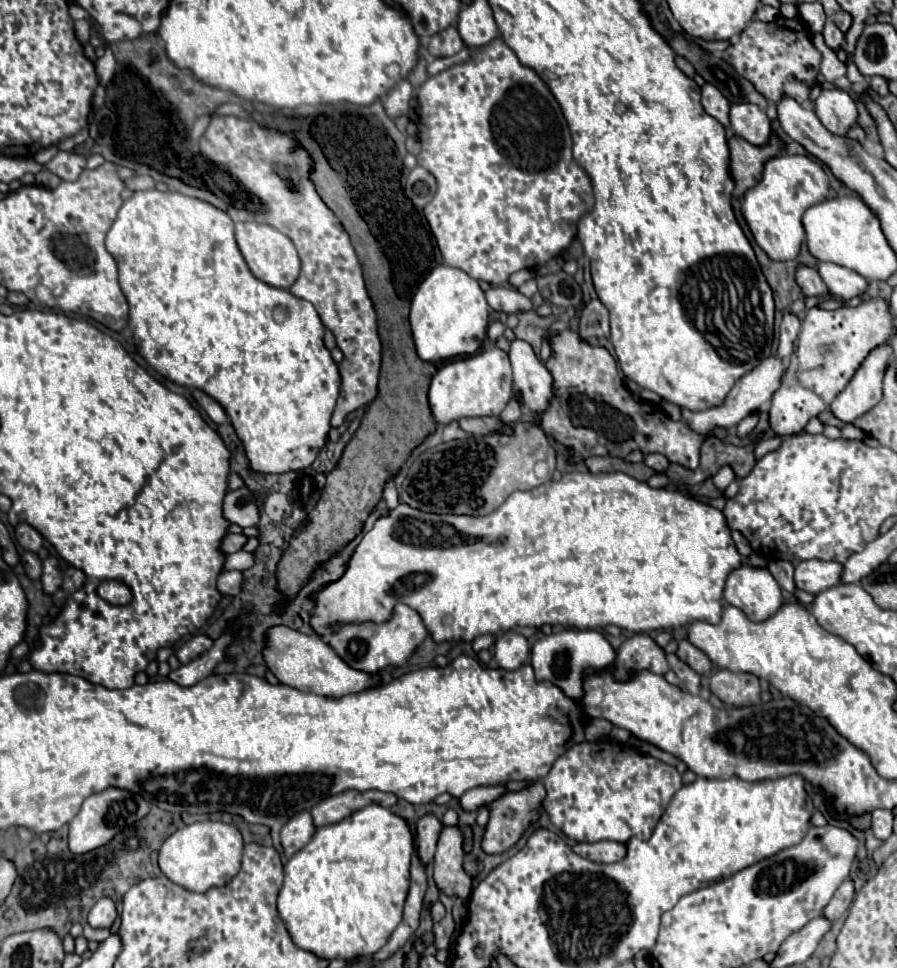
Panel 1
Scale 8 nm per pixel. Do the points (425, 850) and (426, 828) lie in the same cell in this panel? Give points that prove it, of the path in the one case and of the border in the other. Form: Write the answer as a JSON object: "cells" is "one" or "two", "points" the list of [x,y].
{"cells":"one","points":[[426,839]]}

